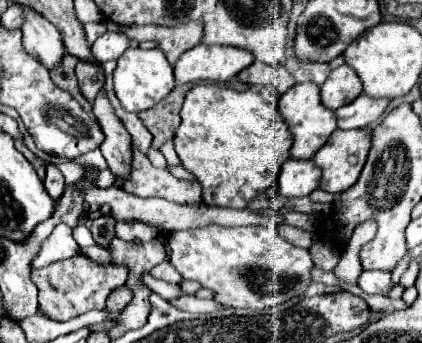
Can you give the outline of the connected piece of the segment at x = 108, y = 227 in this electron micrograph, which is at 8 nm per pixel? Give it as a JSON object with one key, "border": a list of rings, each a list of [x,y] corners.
{"border":[[[98,216],[98,218],[94,218],[94,220],[88,218],[88,220],[86,220],[86,226],[90,228],[96,244],[100,244],[100,246],[110,244],[110,242],[114,240],[114,236],[116,236],[116,230],[114,230],[116,220],[114,220],[112,216]]]}

